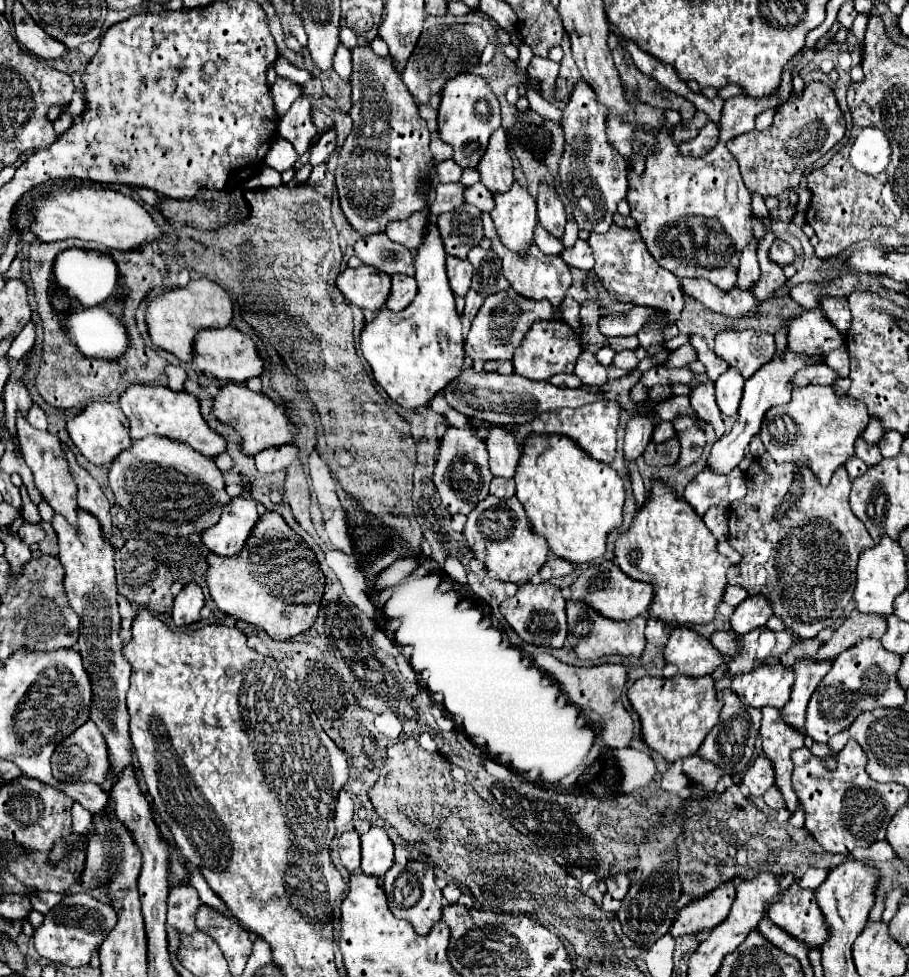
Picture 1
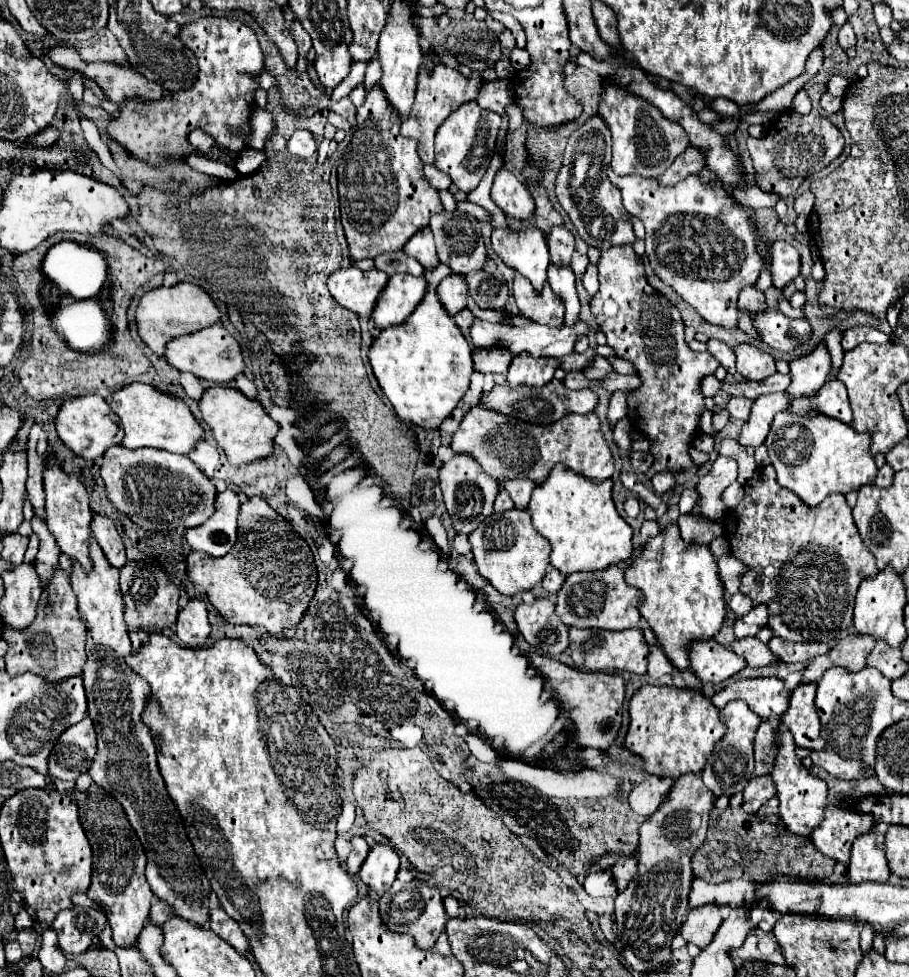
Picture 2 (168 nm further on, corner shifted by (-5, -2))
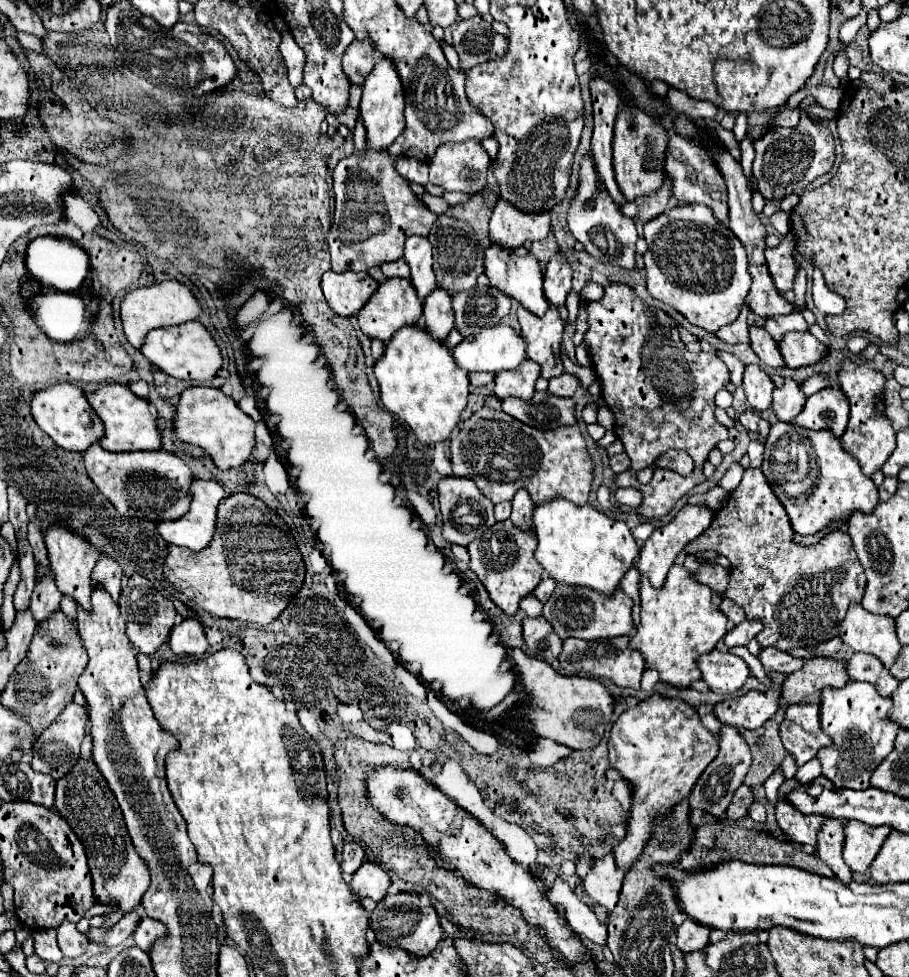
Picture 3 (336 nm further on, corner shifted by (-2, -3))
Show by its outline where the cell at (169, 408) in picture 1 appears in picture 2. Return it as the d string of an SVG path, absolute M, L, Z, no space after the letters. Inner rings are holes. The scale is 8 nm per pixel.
M130 383L120 391L116 391L112 397L108 397L106 401L110 409L120 417L120 423L124 427L124 439L120 445L126 449L154 447L170 453L188 455L194 449L194 445L204 439L204 431L196 423L188 405L182 399L170 393L162 393L152 385Z

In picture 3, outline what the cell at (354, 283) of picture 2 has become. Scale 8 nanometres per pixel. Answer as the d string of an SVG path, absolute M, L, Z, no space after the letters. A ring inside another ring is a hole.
M325 272L321 278L321 288L327 304L339 316L357 316L357 312L367 304L367 300L377 290L379 282L367 272Z

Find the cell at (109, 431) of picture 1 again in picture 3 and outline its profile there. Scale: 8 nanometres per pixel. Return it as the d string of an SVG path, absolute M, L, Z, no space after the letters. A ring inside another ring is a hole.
M57 384L47 390L41 390L35 394L31 402L31 414L39 428L61 448L67 448L69 452L85 452L91 444L99 442L103 438L103 422L93 422L95 412L91 404L87 402L81 388L73 384Z

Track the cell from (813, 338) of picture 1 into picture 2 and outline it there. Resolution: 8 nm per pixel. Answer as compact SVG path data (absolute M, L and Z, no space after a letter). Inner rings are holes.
M818 345L810 355L790 363L790 385L786 389L788 399L804 397L818 391L826 383L830 371L830 355L826 345Z

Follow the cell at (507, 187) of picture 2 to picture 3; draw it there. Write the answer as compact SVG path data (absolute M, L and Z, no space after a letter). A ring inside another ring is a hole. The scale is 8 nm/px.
M499 200L489 222L491 242L503 242L507 248L521 246L523 242L543 240L549 232L549 214L521 212L507 200Z

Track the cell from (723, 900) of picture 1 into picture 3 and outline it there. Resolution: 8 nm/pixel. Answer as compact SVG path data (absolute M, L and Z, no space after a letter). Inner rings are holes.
M687 918L675 932L677 946L681 948L681 952L697 952L709 944L709 934L711 934L709 926L703 926Z

